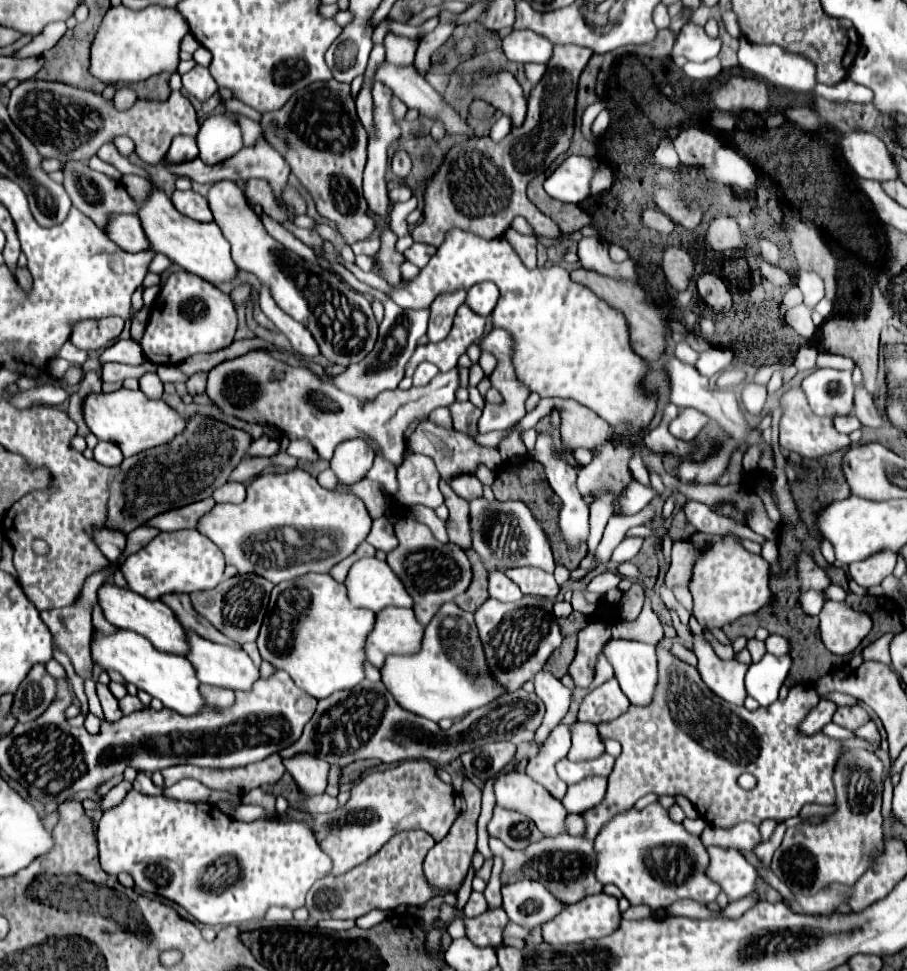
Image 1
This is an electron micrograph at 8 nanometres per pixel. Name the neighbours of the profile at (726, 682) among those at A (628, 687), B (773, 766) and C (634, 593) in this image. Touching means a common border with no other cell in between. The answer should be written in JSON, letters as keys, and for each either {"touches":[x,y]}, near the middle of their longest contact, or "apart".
{"A":"apart","B":{"touches":[712,691]},"C":"apart"}

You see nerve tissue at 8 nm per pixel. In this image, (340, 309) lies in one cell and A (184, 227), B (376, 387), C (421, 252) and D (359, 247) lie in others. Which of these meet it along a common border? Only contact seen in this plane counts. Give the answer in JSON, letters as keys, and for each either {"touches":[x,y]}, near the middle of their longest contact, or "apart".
{"A":{"touches":[228,242]},"B":{"touches":[369,352]},"C":"apart","D":"apart"}

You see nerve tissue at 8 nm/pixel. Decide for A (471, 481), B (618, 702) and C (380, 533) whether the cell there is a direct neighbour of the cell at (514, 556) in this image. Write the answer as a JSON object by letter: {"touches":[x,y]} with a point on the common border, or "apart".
{"A":{"touches":[474,499]},"B":"apart","C":"apart"}

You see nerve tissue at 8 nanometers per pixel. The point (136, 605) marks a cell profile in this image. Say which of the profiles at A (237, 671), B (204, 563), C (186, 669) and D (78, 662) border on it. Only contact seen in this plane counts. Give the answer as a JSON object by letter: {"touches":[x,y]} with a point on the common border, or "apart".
{"A":{"touches":[188,644]},"B":{"touches":[142,594]},"C":{"touches":[152,643]},"D":{"touches":[98,591]}}

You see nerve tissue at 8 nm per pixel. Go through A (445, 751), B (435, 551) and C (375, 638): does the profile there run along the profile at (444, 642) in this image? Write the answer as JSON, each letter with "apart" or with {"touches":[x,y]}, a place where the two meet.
{"A":{"touches":[404,707]},"B":{"touches":[438,611]},"C":{"touches":[406,654]}}

